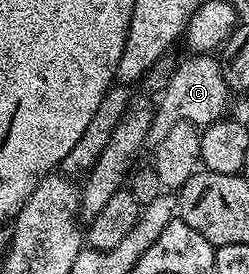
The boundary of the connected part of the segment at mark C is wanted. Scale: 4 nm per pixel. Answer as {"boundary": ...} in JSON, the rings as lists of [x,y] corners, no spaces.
{"boundary":[[[191,54],[175,68],[175,73],[167,80],[163,93],[159,96],[159,104],[154,105],[151,118],[152,141],[158,142],[173,130],[173,126],[181,123],[206,126],[215,123],[224,115],[227,108],[229,89],[225,86],[225,78],[221,78],[221,66],[218,59],[211,54]]]}

